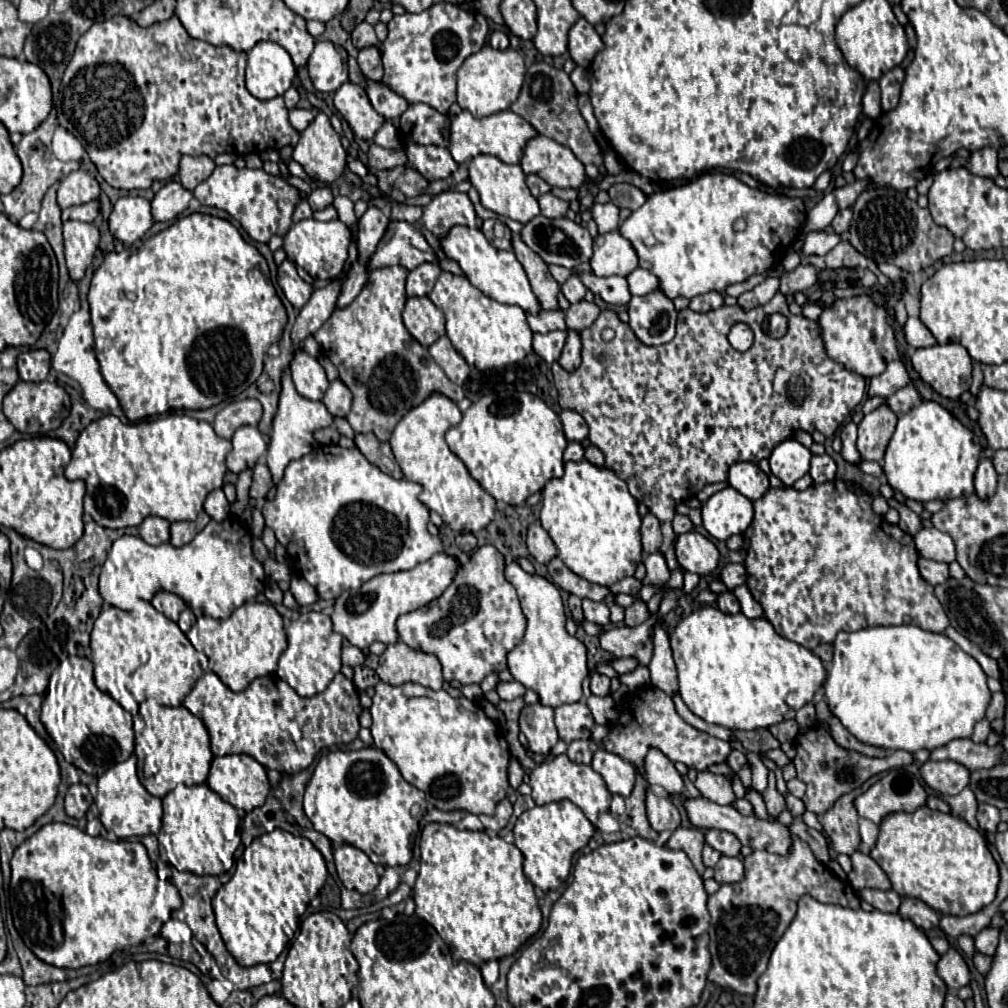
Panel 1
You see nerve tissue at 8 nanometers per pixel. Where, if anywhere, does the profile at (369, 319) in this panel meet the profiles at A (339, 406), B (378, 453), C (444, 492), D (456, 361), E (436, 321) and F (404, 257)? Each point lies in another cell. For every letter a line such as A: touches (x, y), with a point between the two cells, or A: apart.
A: touches (349, 391)
B: touches (373, 435)
C: touches (419, 404)
D: touches (443, 369)
E: touches (407, 328)
F: touches (391, 265)

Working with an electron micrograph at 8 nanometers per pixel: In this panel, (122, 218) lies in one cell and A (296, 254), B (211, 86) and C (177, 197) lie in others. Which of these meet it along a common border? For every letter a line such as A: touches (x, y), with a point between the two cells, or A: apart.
A: apart
B: touches (132, 192)
C: touches (151, 210)

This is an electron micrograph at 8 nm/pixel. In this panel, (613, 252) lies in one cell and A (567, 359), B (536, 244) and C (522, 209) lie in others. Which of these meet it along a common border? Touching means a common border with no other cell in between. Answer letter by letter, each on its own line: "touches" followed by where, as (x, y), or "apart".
A: apart
B: touches (592, 248)
C: apart

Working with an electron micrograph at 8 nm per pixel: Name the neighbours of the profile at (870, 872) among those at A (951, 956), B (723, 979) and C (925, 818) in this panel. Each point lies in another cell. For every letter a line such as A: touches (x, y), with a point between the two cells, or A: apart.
A: apart
B: touches (852, 885)
C: touches (881, 869)

